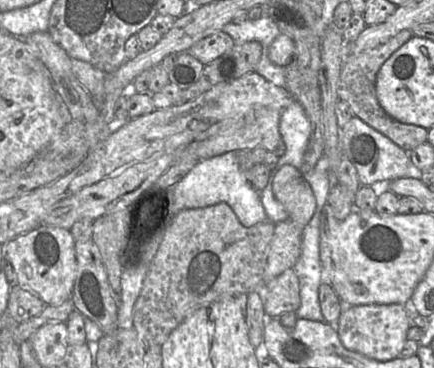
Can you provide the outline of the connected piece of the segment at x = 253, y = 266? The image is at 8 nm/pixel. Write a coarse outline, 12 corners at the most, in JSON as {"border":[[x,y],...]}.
{"border":[[226,203],[181,210],[163,231],[133,309],[145,350],[191,313],[296,264],[292,220],[242,225]]}

